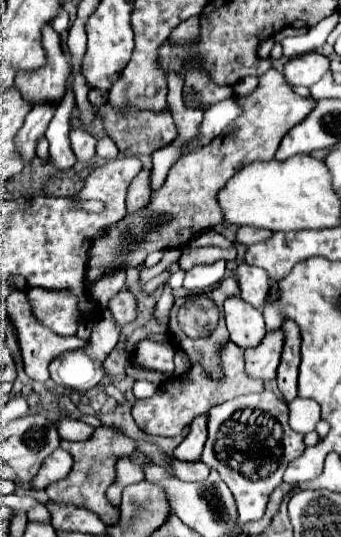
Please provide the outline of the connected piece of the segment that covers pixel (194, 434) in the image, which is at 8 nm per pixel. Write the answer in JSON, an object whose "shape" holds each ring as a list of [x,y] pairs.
{"shape":[[[207,413],[193,419],[189,427],[189,435],[177,445],[177,449],[173,451],[173,457],[183,461],[197,461],[201,457],[205,437],[207,437]]]}

